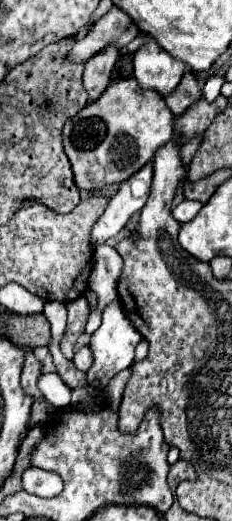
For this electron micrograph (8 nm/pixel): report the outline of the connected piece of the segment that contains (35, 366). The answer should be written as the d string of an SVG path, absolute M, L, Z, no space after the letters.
M27 351L25 355L25 368L21 374L21 388L25 390L25 394L33 396L35 400L41 400L41 392L37 390L38 376L42 374L42 363L37 360L32 351Z

